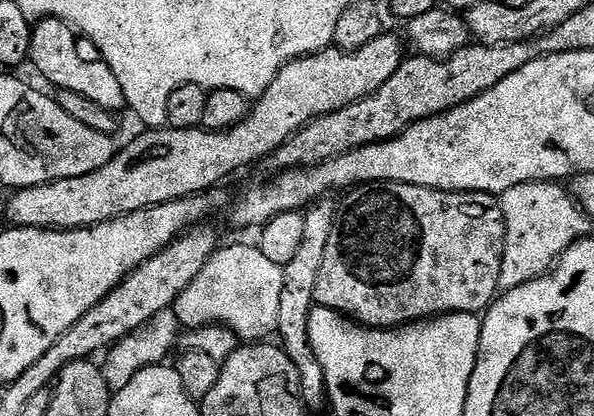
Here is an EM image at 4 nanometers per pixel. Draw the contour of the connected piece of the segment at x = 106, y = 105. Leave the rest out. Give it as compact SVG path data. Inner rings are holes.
M45 18L34 23L31 31L31 56L30 65L35 65L35 70L47 82L55 85L56 91L68 90L69 92L77 92L77 96L85 96L85 100L93 100L93 104L99 105L100 108L110 110L112 112L121 112L127 110L127 101L125 100L125 92L121 92L121 84L117 84L117 76L113 76L111 69L107 67L107 63L102 60L94 60L83 58L83 54L79 51L79 46L75 43L77 34L68 23L61 21L60 18Z

